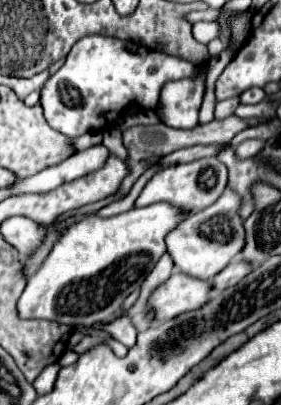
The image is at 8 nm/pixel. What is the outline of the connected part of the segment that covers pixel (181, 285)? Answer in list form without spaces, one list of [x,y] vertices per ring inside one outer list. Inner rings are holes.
[[[173,274],[151,294],[149,308],[155,310],[157,322],[163,322],[179,314],[203,308],[211,300],[211,292],[213,286],[201,278]]]

